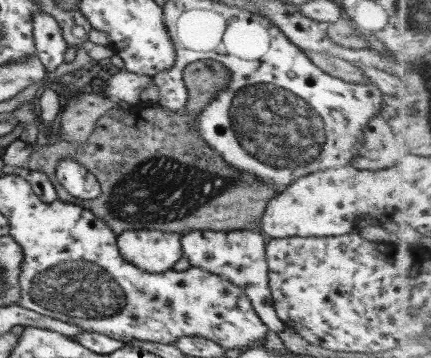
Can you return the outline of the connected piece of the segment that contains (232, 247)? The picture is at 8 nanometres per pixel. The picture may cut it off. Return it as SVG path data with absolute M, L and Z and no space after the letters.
M193 230L181 235L182 255L188 257L193 267L203 268L220 275L240 287L250 299L255 313L275 333L281 333L286 325L278 318L273 307L266 260L267 238L255 230L232 230L229 232Z

